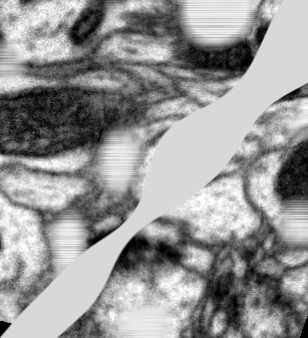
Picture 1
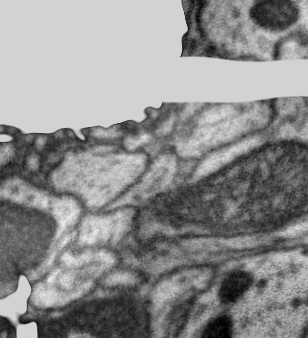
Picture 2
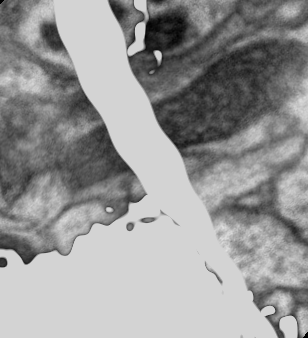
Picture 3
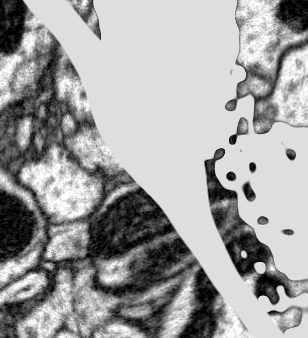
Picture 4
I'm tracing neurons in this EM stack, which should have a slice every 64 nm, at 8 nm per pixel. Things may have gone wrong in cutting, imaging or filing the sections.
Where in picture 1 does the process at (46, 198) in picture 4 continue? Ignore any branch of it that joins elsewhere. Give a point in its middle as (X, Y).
(217, 209)

